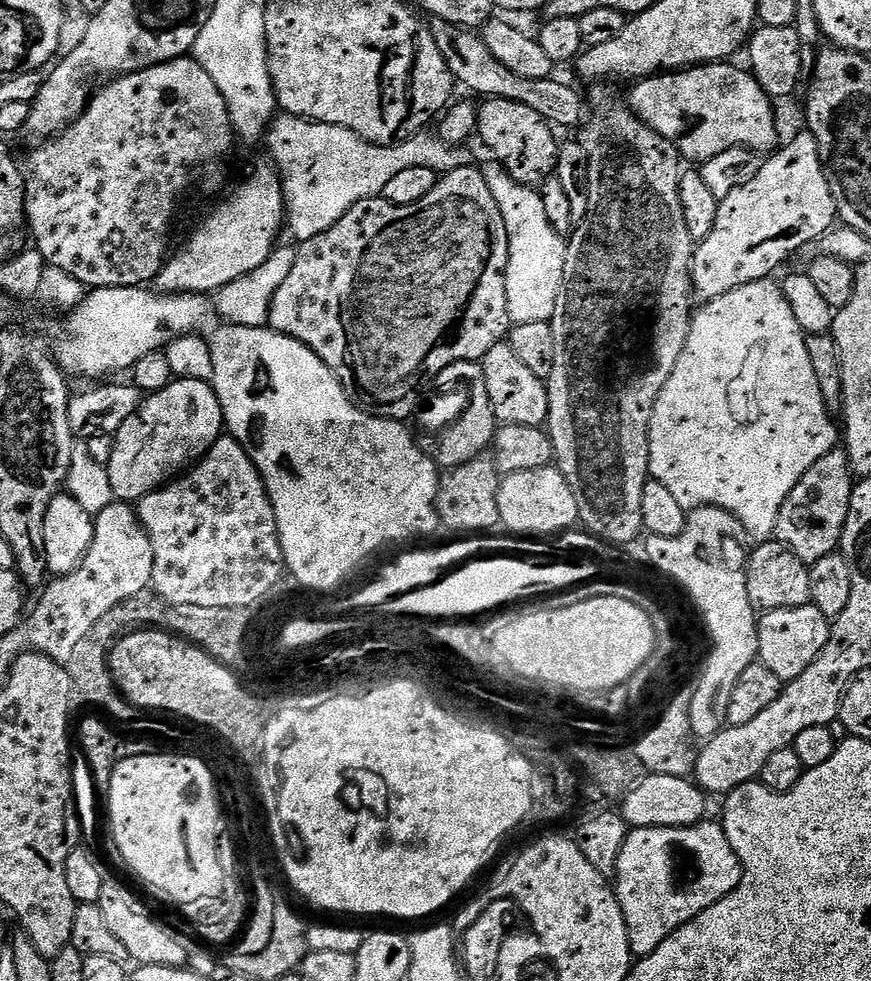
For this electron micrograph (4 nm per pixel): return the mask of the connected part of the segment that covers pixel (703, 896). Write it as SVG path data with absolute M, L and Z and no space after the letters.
M701 822L685 828L633 828L629 831L622 854L618 854L614 887L626 918L633 957L648 956L658 950L658 946L662 946L674 930L702 914L702 910L714 906L714 902L726 898L740 885L742 869L738 854L734 854L723 827L719 823L708 823Z

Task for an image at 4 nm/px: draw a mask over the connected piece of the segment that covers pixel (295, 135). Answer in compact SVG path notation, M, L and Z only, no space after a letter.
M287 114L277 115L266 133L266 141L268 140L268 152L272 155L271 163L280 177L281 184L284 185L287 231L292 231L297 236L297 241L303 242L330 230L330 226L334 226L334 222L338 222L338 218L342 218L346 210L350 210L358 202L371 200L384 193L390 178L395 178L401 170L426 166L426 170L443 174L452 172L455 168L469 167L467 147L447 144L436 134L424 135L428 134L414 135L400 144L378 146L342 126L317 124Z

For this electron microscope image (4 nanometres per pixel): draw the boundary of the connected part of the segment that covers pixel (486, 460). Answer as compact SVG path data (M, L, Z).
M488 454L447 469L440 477L440 489L436 495L436 513L440 515L440 524L452 532L464 532L460 534L480 534L476 532L488 532L497 527L500 524L498 490L501 479L495 459Z

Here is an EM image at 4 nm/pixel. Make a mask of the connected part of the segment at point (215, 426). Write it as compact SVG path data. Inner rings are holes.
M176 378L161 392L145 395L138 410L130 414L130 418L126 418L126 422L122 422L120 429L114 433L114 454L110 454L110 462L106 465L113 497L120 502L138 502L146 494L163 488L177 474L199 462L224 431L222 406L218 402L218 394L207 380Z

